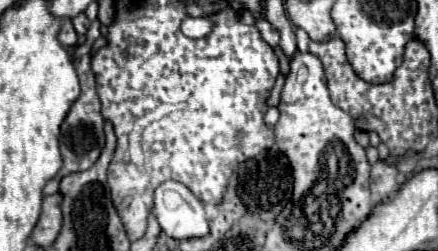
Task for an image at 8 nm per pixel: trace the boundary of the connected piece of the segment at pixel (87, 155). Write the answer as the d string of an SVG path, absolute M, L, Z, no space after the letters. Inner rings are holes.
M80 45L78 47L78 75L80 75L80 97L72 105L70 113L66 115L62 123L62 133L60 133L60 151L64 157L64 169L58 171L56 179L62 179L64 175L76 173L76 171L86 171L96 163L104 149L104 119L100 115L100 99L96 95L96 81L94 73L90 69L90 53L92 45Z

